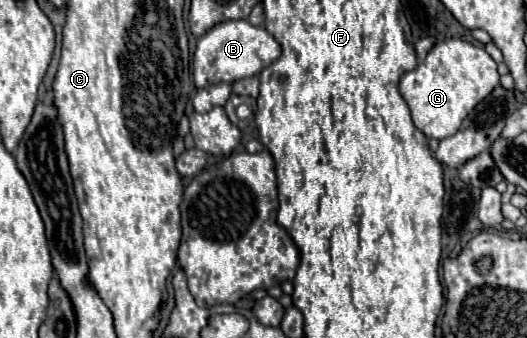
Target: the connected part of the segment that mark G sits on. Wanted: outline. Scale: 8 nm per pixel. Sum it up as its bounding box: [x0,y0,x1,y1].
[400,38,498,140]

